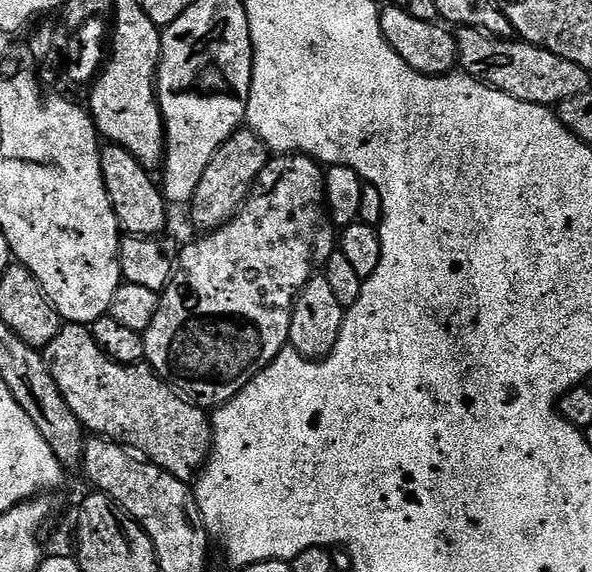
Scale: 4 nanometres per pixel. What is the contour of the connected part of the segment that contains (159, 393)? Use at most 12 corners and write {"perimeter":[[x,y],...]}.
{"perimeter":[[82,323],[42,354],[85,432],[179,479],[212,421],[147,365],[110,361]]}

